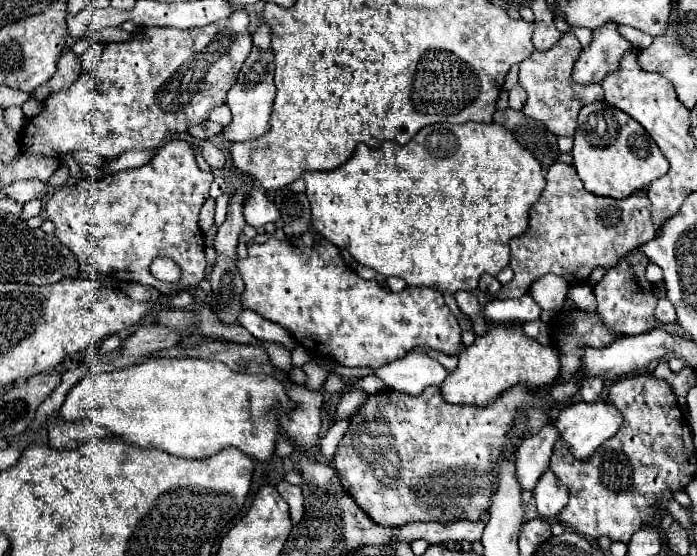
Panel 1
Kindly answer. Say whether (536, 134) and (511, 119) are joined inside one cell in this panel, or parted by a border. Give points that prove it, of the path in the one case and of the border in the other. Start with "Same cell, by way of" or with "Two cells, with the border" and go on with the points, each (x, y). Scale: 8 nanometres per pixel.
Same cell, by way of (525, 124)

